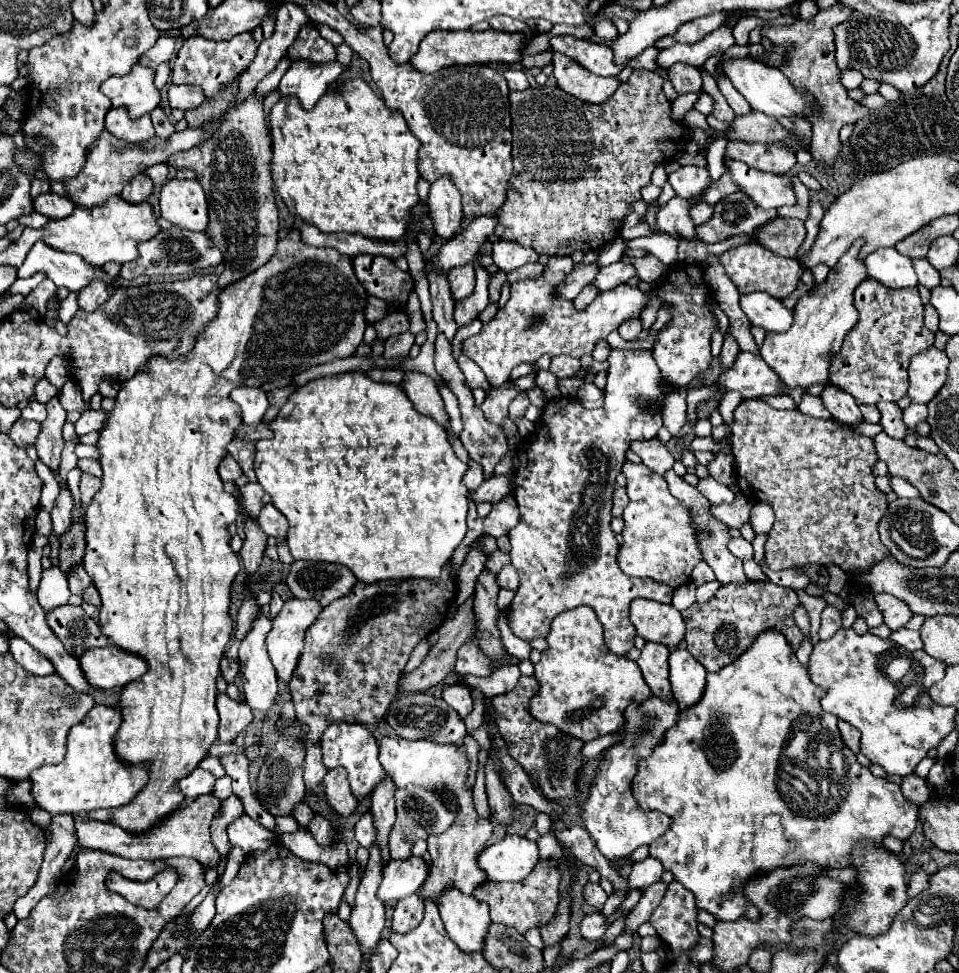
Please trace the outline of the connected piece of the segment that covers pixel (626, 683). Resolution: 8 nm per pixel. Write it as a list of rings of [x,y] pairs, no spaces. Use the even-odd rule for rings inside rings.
[[[583,605],[557,615],[547,643],[549,649],[543,651],[541,661],[535,665],[541,689],[529,703],[529,711],[537,721],[555,725],[571,737],[591,741],[619,731],[625,725],[623,713],[629,703],[643,703],[653,697],[647,683],[643,683],[643,675],[639,675],[639,665],[607,651],[601,623],[591,607]]]

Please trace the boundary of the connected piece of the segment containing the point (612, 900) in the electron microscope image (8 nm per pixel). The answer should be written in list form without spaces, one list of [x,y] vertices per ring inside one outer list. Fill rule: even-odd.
[[[615,891],[613,894],[611,894],[602,909],[604,916],[609,917],[614,914],[625,900],[625,897],[626,893],[623,891]]]

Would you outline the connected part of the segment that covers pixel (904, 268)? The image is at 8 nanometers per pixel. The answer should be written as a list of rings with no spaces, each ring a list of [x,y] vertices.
[[[879,249],[865,259],[869,277],[881,283],[887,289],[903,289],[915,287],[917,275],[913,271],[913,263],[909,257],[901,255],[897,249]]]

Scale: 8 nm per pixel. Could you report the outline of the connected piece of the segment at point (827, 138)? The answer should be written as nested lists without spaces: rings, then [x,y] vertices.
[[[833,5],[829,9],[819,11],[813,21],[803,21],[797,19],[791,25],[775,25],[775,27],[763,27],[761,37],[769,39],[773,45],[787,47],[787,55],[781,63],[783,75],[795,83],[795,87],[807,87],[811,95],[815,95],[815,103],[819,103],[819,119],[811,123],[813,129],[813,139],[811,139],[811,155],[817,161],[823,163],[833,163],[835,155],[841,149],[839,141],[839,129],[847,123],[857,123],[861,117],[867,115],[867,109],[855,103],[853,99],[847,97],[847,89],[839,83],[839,69],[835,65],[835,45],[833,45],[833,27],[847,21],[851,15],[849,7]]]

